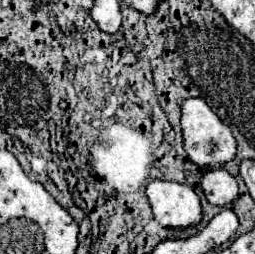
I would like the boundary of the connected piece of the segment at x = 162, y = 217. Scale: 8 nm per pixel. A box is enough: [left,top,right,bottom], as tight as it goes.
[147,180,201,228]

